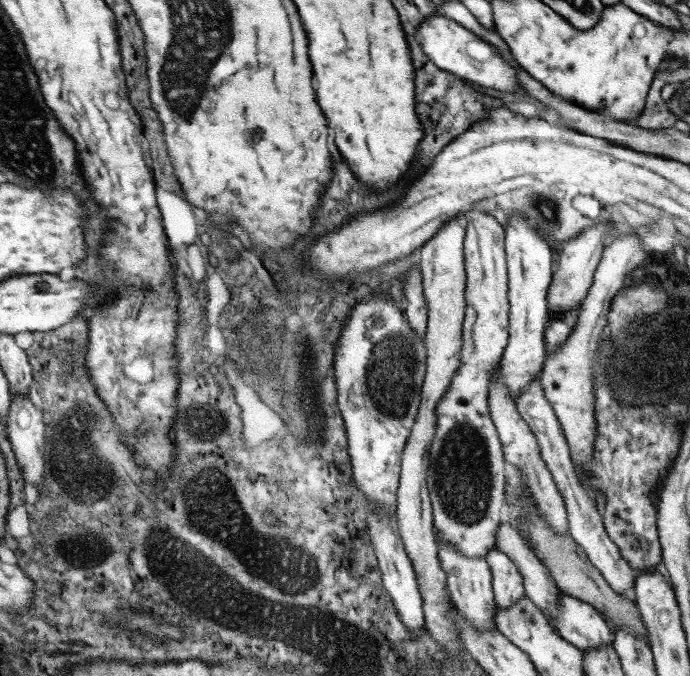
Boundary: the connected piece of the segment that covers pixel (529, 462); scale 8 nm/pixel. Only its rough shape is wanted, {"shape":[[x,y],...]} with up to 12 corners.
{"shape":[[497,365],[488,408],[508,466],[522,472],[540,514],[568,533],[565,502]]}

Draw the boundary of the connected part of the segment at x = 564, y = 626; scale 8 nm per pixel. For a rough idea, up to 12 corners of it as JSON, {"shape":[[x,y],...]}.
{"shape":[[562,591],[558,633],[581,651],[613,643],[598,609]]}

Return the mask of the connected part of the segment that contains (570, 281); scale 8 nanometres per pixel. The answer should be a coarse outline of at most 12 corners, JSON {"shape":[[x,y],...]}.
{"shape":[[598,222],[556,253],[549,315],[587,297],[612,224]]}

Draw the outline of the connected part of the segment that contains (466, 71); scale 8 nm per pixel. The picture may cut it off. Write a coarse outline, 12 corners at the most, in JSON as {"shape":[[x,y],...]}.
{"shape":[[455,20],[420,21],[438,68],[488,88],[526,93],[516,68]]}

